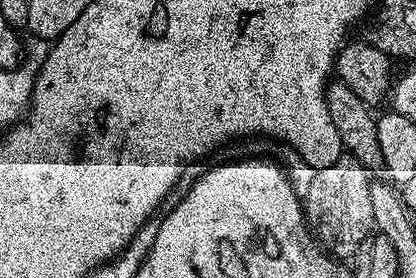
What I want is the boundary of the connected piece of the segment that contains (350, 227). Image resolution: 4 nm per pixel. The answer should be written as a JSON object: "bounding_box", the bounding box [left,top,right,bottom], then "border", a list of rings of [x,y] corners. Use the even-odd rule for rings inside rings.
{"bounding_box":[302,159,375,254],"border":[[[344,159],[333,163],[333,167],[315,171],[309,195],[302,198],[303,211],[312,234],[332,254],[354,254],[372,236],[375,221],[370,198],[371,182],[369,170],[354,159]]]}

